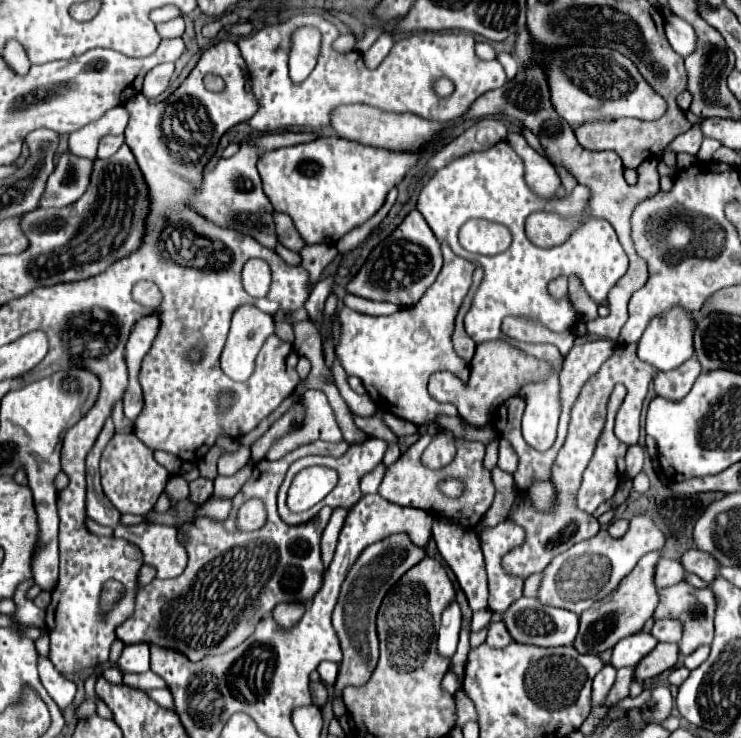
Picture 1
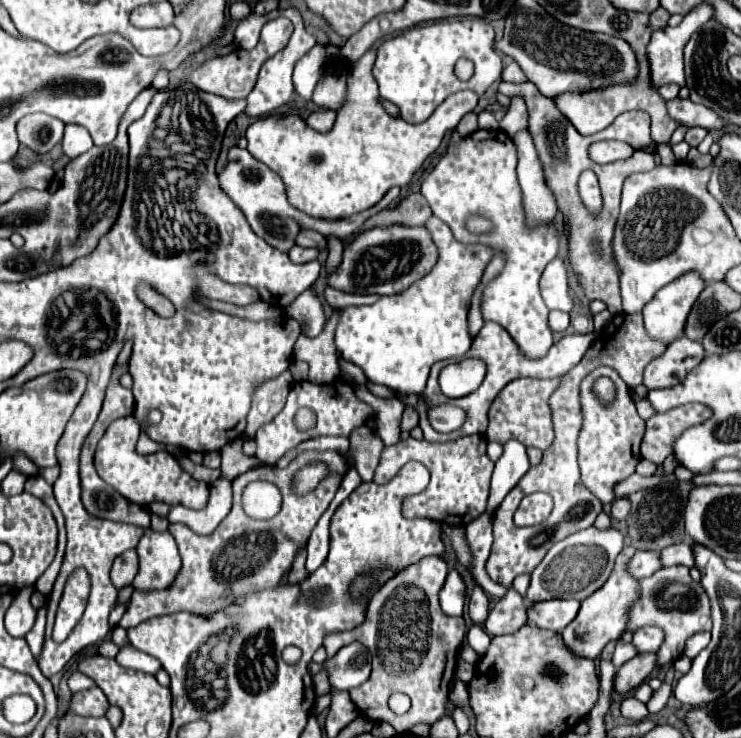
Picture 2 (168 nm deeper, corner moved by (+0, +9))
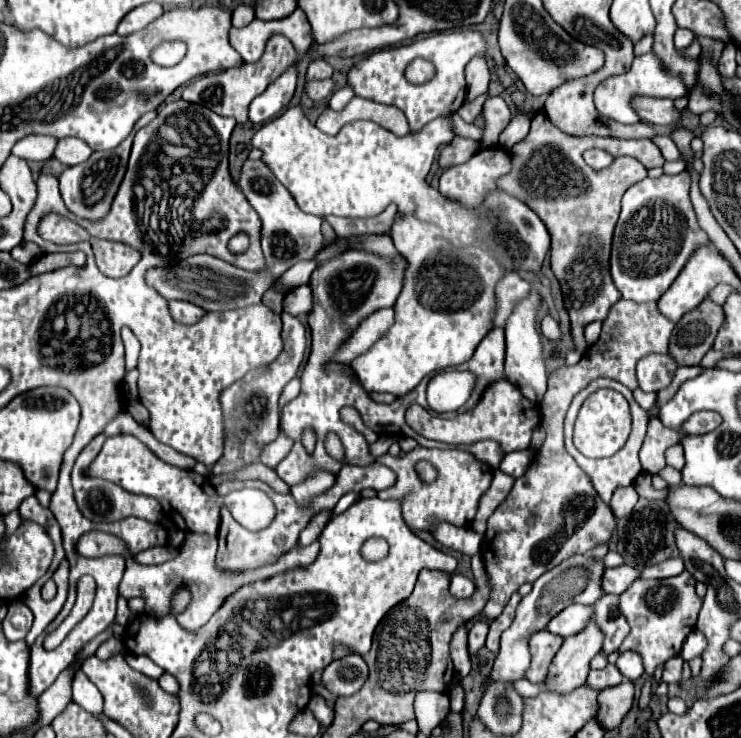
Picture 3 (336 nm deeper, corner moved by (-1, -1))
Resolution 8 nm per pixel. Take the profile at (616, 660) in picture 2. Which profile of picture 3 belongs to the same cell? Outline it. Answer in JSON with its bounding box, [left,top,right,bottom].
[587,663,623,691]

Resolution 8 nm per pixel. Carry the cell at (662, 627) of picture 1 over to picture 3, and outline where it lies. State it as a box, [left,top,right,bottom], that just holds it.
[617,651,645,681]

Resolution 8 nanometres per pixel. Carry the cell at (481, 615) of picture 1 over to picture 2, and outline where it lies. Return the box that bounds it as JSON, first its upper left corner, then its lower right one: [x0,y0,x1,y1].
[466,625,490,657]

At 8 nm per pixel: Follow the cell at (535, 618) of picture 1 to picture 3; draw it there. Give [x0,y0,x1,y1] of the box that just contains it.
[545,605,593,637]

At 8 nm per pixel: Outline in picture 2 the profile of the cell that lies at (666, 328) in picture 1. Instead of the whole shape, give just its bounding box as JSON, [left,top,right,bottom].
[642,271,704,343]

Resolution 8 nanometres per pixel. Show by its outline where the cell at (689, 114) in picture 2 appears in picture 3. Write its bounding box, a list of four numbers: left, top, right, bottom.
[633,97,681,125]

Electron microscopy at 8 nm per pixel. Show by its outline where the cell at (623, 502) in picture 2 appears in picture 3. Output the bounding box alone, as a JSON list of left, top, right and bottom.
[611,487,639,519]

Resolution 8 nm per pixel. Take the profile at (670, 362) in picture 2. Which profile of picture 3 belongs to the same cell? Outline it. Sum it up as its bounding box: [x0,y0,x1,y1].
[637,355,677,393]

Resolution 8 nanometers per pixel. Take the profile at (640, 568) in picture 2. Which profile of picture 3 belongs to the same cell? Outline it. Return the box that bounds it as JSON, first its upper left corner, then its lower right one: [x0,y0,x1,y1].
[603,565,639,595]

